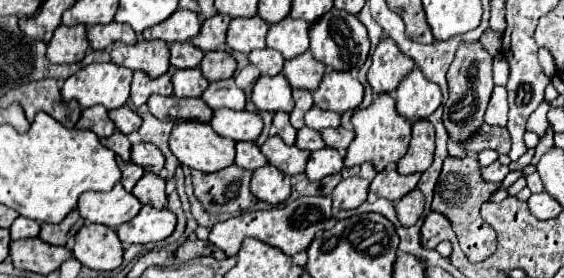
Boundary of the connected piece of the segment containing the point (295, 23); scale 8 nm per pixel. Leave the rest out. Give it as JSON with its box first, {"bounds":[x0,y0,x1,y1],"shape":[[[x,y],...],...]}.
{"bounds":[267,18,309,58],"shape":[[[283,18],[267,32],[267,46],[281,52],[283,58],[295,58],[309,50],[309,24],[303,20]]]}

